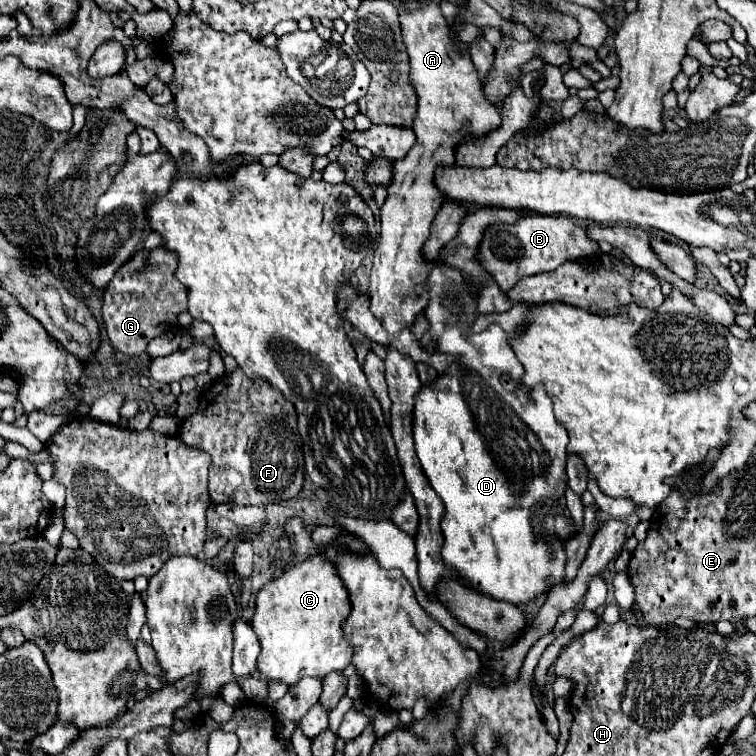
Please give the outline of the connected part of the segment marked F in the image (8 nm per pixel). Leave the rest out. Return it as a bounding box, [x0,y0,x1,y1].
[179,367,305,505]

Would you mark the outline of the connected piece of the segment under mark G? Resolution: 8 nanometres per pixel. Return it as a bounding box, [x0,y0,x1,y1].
[103,247,187,355]

